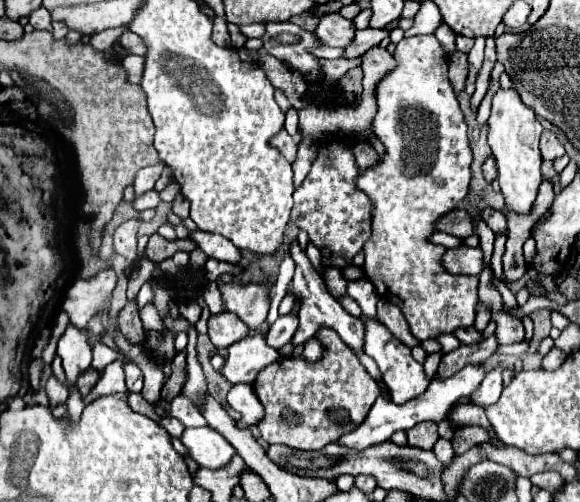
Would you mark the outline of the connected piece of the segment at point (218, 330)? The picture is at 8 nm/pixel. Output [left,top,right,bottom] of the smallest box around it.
[209,311,247,349]

